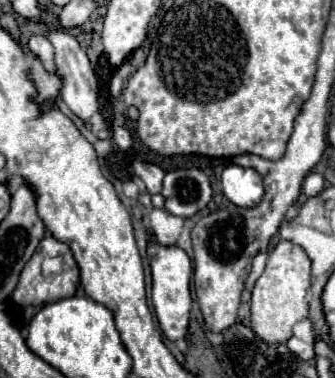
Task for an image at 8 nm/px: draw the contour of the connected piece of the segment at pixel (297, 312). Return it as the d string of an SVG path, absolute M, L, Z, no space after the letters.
M281 240L269 254L265 272L255 282L251 294L251 328L267 344L283 344L291 338L293 326L309 316L307 292L311 288L311 260L293 242Z

